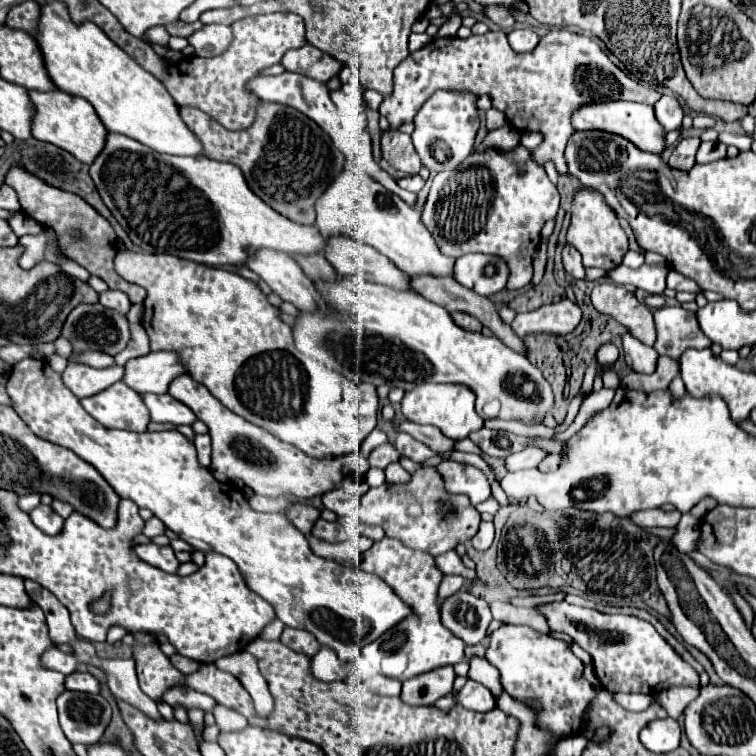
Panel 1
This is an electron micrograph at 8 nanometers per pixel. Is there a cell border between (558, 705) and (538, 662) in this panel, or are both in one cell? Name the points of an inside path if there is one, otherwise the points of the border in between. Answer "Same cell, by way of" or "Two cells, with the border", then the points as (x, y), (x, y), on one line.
Same cell, by way of (561, 694), (555, 681)

